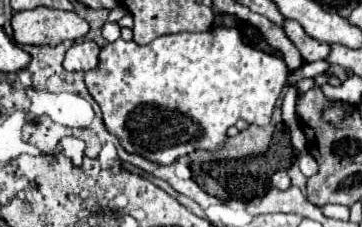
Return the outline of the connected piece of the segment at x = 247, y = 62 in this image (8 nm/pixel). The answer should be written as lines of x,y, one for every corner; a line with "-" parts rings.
210,28
208,32
180,32
158,36
146,46
122,38
100,50
98,66
84,74
90,96
102,110
104,126
118,136
124,150
140,154
156,164
172,164
178,156
198,148
216,150
226,140
226,128
236,120
266,126
270,124
274,104
286,84
290,70
282,56
256,50
242,42
236,28

